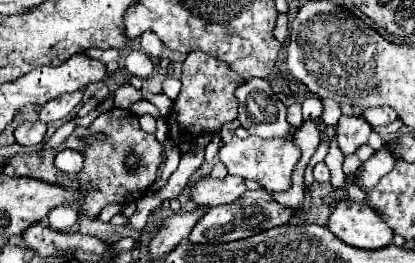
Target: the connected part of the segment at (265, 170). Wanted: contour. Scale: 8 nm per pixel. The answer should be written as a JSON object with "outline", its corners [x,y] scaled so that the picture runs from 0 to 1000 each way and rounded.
{"outline":[[[564,521],[545,544],[530,582],[530,612],[549,635],[554,665],[573,665],[583,681],[612,681],[646,726],[689,726],[699,711],[699,665],[708,658],[708,620],[718,620],[718,559],[708,559],[708,529],[631,529],[631,521],[598,521],[573,529]]]}

